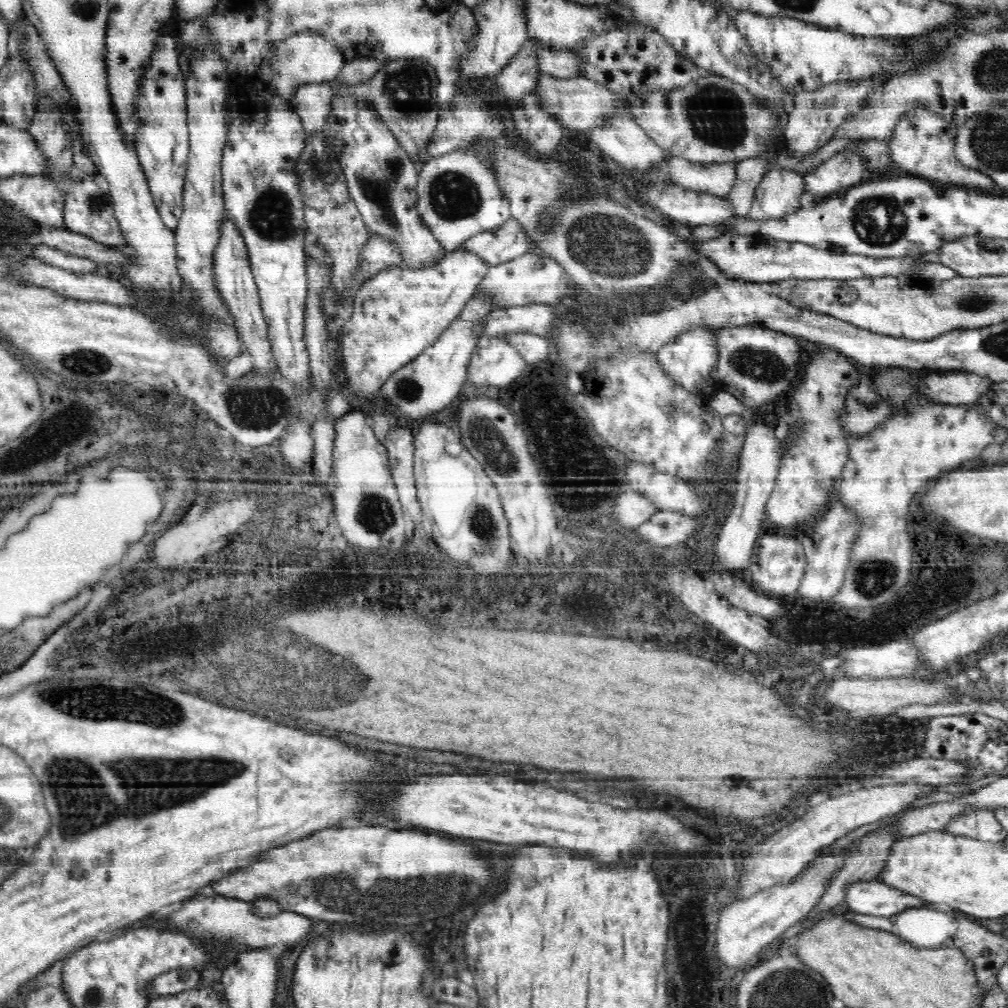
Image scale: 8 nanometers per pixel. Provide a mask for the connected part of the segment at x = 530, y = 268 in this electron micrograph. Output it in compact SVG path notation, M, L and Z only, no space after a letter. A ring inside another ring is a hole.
M529 240L530 251L509 263L488 267L486 276L475 289L476 298L486 298L494 311L510 307L528 307L530 304L550 304L555 307L558 302L567 296L570 288L575 285L567 272L548 255L543 254L536 244ZM536 251L539 253L536 254Z

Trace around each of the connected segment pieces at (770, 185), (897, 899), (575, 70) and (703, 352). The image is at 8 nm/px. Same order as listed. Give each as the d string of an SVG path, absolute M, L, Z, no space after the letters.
M778 167L767 169L755 190L748 216L742 219L779 219L800 210L800 198L806 194L803 175Z
M852 882L844 892L845 910L850 914L860 913L870 916L890 918L898 912L918 906L930 906L922 898L892 888L884 882Z
M536 48L536 68L542 74L557 77L560 79L582 77L582 63L580 57L574 55L570 49L560 51L551 49Z
M692 328L682 334L678 334L672 342L664 344L658 348L657 356L659 366L665 374L668 374L676 387L682 387L690 395L695 395L700 399L701 396L714 396L714 380L710 372L713 371L719 359L717 347L715 346L715 332L720 328Z

